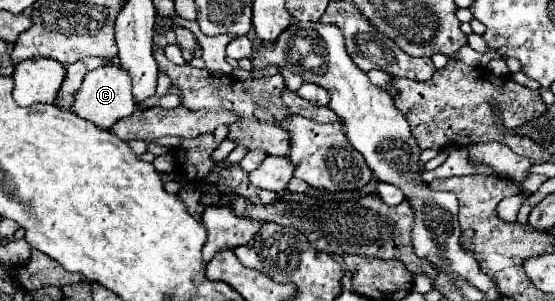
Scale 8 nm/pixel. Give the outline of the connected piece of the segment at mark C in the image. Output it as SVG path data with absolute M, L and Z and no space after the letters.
M107 60L107 66L87 72L87 78L83 80L81 88L75 94L71 112L75 112L79 118L93 122L101 130L111 130L111 126L119 118L127 118L131 112L135 112L135 102L131 94L131 78L117 64L117 60Z

